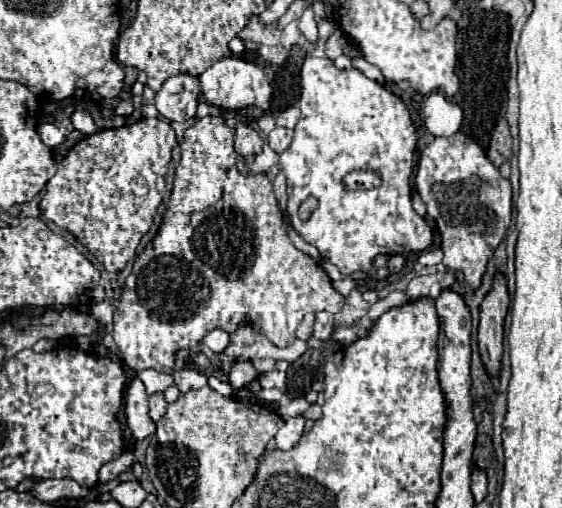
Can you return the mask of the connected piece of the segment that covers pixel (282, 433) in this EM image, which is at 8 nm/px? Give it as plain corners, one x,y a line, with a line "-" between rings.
294,417
294,419
288,419
284,421
284,425
278,429
276,433
276,447
282,449
282,451
288,451
292,449
300,437
302,437
302,431
304,431
304,417

